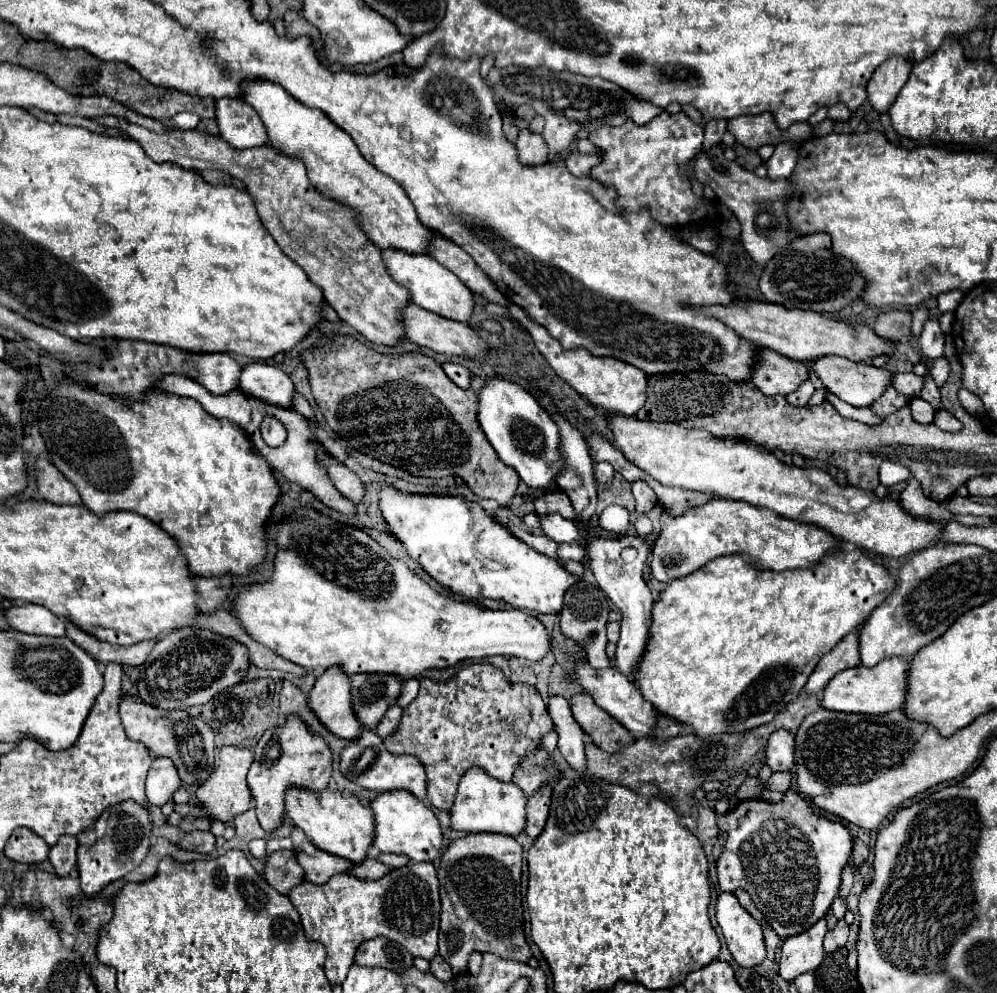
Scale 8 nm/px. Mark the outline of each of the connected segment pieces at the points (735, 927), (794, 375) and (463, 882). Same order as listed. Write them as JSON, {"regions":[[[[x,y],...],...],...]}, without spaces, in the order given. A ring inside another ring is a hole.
{"regions":[[[[720,893],[716,901],[716,919],[726,937],[726,945],[740,967],[756,967],[766,959],[760,923],[732,893]]],[[[772,349],[762,351],[760,363],[756,363],[752,383],[766,395],[788,395],[796,391],[810,375],[804,361],[788,359]]],[[[470,833],[462,839],[454,839],[444,851],[438,867],[440,881],[440,955],[450,963],[454,975],[464,975],[468,969],[468,959],[474,951],[496,953],[504,959],[528,961],[532,957],[530,947],[524,937],[522,919],[522,897],[520,897],[520,875],[522,875],[522,847],[514,837],[494,835],[494,833]]]]}

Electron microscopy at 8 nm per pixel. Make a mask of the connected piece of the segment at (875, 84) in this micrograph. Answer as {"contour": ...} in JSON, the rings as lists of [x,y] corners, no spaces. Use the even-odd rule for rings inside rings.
{"contour":[[[890,57],[874,71],[868,83],[868,101],[876,111],[886,113],[892,107],[892,103],[896,101],[896,95],[908,81],[910,69],[912,69],[912,63],[908,59]]]}

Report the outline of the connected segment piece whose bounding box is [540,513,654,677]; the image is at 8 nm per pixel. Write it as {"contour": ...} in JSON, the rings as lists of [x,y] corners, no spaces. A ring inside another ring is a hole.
{"contour":[[[558,513],[552,515],[542,515],[540,517],[540,527],[544,531],[546,537],[550,537],[556,543],[578,543],[584,549],[584,557],[588,561],[590,571],[594,573],[600,589],[610,597],[610,601],[622,611],[622,621],[620,621],[620,639],[616,643],[616,667],[632,677],[640,655],[644,653],[644,645],[646,645],[646,637],[648,637],[648,627],[650,627],[650,615],[652,615],[652,593],[644,583],[642,577],[642,567],[644,561],[648,559],[650,551],[652,551],[652,543],[650,539],[638,539],[634,535],[622,535],[620,539],[612,539],[612,537],[592,537],[586,531],[580,531],[572,521],[564,519]]]}

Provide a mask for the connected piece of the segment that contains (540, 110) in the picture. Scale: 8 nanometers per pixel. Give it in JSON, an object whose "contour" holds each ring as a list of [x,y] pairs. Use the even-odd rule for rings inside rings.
{"contour":[[[494,67],[488,73],[488,85],[496,95],[502,97],[502,101],[514,109],[522,103],[530,103],[538,115],[546,119],[546,129],[544,129],[544,141],[548,145],[549,160],[552,161],[556,155],[566,155],[570,151],[572,141],[576,139],[578,131],[582,129],[582,121],[586,131],[594,131],[602,125],[622,125],[626,119],[634,119],[634,123],[644,125],[652,121],[656,115],[660,115],[660,107],[648,103],[648,101],[638,101],[632,95],[628,95],[624,89],[620,89],[616,83],[600,79],[600,77],[584,77],[576,75],[570,71],[548,71],[546,67]]]}

